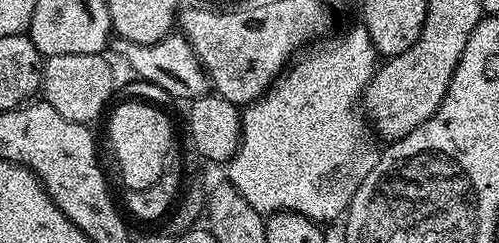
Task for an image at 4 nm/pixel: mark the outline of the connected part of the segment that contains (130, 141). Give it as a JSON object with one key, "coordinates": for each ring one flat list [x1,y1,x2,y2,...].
{"coordinates":[[125,102,122,106,114,105,109,118,109,142,113,145,113,154,117,157,117,170,121,173,122,187,125,190,151,188,163,172,163,160,167,148,175,145,173,126,161,110,148,106,145,102]]}

